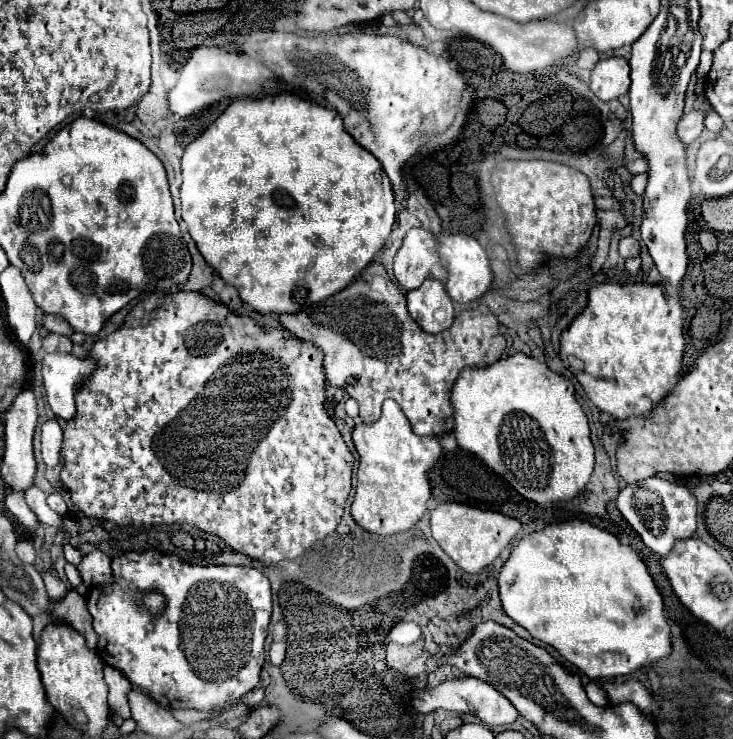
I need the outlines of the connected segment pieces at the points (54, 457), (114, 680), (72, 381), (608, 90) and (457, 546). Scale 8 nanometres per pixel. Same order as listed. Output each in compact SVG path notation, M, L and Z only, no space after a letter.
M49 418L41 424L41 452L47 466L59 464L59 450L61 450L61 428L57 420Z
M105 666L105 682L109 684L109 708L117 712L121 718L129 718L130 708L127 704L127 694L131 692L131 682L125 674L115 666Z
M47 354L41 362L47 402L57 418L69 420L75 414L75 386L91 374L93 360L75 358L73 354Z
M609 56L597 62L591 72L591 90L599 100L609 102L629 92L629 62L619 56Z
M441 502L435 510L431 510L433 538L455 560L455 564L459 564L459 568L471 574L477 574L483 568L487 568L519 530L521 522L515 518L509 518L501 512L479 510L457 502Z

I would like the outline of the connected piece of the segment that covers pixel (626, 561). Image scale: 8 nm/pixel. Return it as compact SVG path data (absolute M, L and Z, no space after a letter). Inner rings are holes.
M557 522L549 524L541 532L525 536L511 552L499 574L499 594L505 612L517 624L521 624L533 638L553 646L589 678L627 676L655 660L671 656L671 634L663 598L655 588L647 566L613 534L589 522Z

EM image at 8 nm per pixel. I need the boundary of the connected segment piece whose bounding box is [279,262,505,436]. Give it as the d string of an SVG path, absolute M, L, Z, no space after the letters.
M371 262L353 284L349 284L339 294L327 298L323 304L315 304L315 310L309 308L295 316L279 316L281 324L293 332L299 340L311 342L323 352L323 370L329 386L345 390L359 404L359 418L367 424L375 422L381 414L381 404L387 398L393 398L401 412L413 426L415 434L421 436L439 436L453 430L453 416L449 406L449 392L455 376L459 376L465 366L483 366L501 358L505 350L505 338L499 332L497 318L489 312L487 306L477 306L473 310L461 312L449 330L439 334L429 334L411 318L405 302L405 294L389 278L381 262Z

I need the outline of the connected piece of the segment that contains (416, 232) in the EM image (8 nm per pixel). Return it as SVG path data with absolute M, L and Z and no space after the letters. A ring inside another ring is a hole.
M417 226L405 234L393 260L393 274L407 290L417 288L427 276L435 276L437 280L445 282L447 272L437 256L435 236L429 230Z

